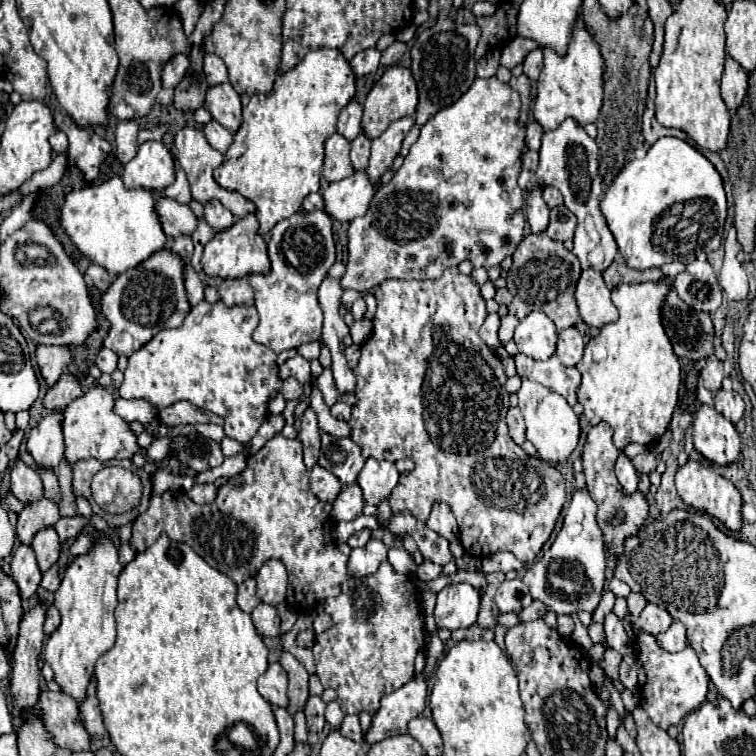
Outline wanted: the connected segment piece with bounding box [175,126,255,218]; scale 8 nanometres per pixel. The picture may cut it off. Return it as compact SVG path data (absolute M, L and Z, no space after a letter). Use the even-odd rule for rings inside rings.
M193 126L181 128L181 130L175 134L175 150L177 150L177 160L179 160L179 164L181 164L181 168L183 168L185 174L187 174L187 180L189 180L189 184L191 184L191 194L193 194L195 200L199 200L201 204L205 204L205 202L217 198L227 210L231 210L231 206L237 208L237 210L231 210L231 212L233 212L235 216L239 216L239 218L243 218L243 216L247 216L249 212L255 210L255 206L251 206L251 202L247 202L241 194L229 192L229 190L221 188L221 186L213 180L213 170L223 162L223 154L209 146L209 142L207 142L207 138L205 138L205 134L203 134L201 130L197 130L197 128L193 128Z

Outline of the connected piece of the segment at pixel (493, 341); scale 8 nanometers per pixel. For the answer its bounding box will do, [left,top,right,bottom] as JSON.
[479,312,501,350]

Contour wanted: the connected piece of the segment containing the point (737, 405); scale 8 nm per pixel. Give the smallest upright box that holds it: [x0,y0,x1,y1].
[715,390,745,424]

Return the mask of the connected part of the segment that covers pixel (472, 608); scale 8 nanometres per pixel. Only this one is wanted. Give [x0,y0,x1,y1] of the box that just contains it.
[435,582,481,630]

